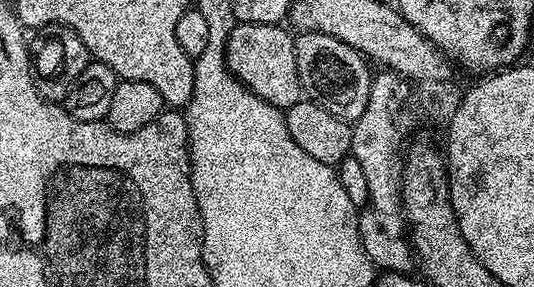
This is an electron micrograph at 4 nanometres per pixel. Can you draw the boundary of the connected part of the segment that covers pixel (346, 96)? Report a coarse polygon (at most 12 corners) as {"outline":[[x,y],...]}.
{"outline":[[294,36],[303,94],[337,117],[365,113],[373,78],[357,49]]}

